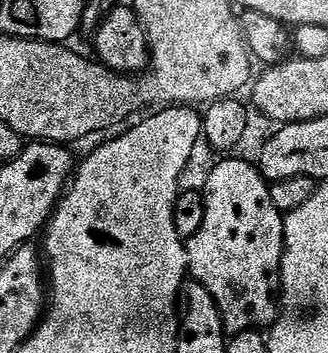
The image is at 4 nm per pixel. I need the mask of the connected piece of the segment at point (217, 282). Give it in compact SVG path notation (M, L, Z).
M237 155L221 159L205 181L203 196L203 227L188 238L185 253L189 257L188 276L207 287L207 295L215 299L226 334L236 335L261 331L272 326L279 312L281 291L281 260L285 250L285 218L271 203L270 182L261 174L260 168L249 161L240 161Z

